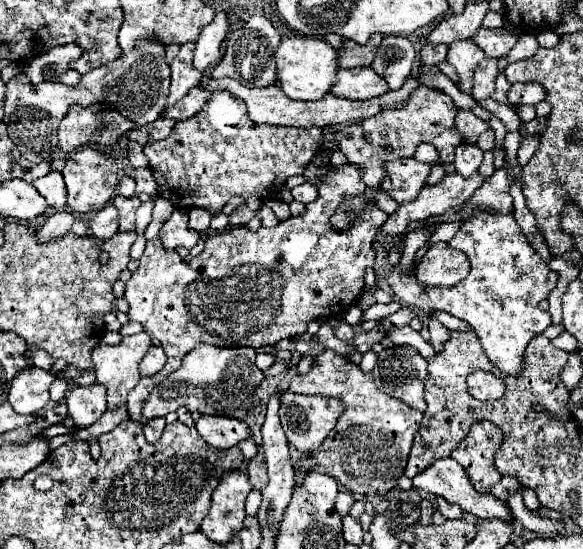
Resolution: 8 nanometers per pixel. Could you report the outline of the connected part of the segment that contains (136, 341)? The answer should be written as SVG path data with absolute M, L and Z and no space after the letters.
M146 332L134 334L124 338L120 344L116 346L108 346L108 344L98 344L92 350L92 360L94 360L94 372L96 372L96 382L100 386L106 388L106 400L108 400L108 410L120 408L126 404L128 392L138 384L140 380L140 372L138 372L138 364L144 358L144 354L148 352L148 348L152 346L152 340Z

